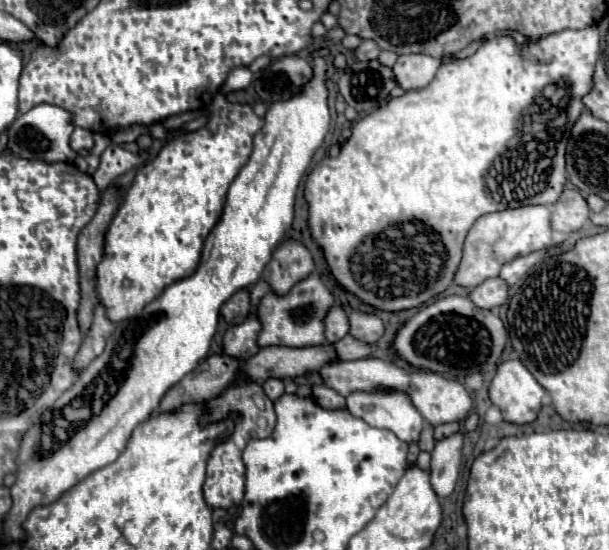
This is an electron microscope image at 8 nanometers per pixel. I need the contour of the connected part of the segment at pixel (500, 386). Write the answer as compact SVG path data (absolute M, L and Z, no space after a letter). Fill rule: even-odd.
M520 359L502 361L490 385L490 399L502 409L504 421L524 425L532 423L542 409L546 389L522 365Z

